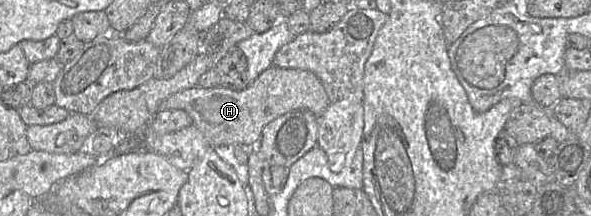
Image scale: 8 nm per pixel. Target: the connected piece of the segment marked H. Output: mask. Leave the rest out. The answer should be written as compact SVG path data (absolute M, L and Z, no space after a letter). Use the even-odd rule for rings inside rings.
M271 66L242 91L233 91L222 86L195 86L171 95L159 105L159 111L184 110L210 146L219 148L228 156L229 152L225 150L235 145L256 146L263 128L286 113L307 109L320 117L329 104L325 88L314 73L302 69Z

